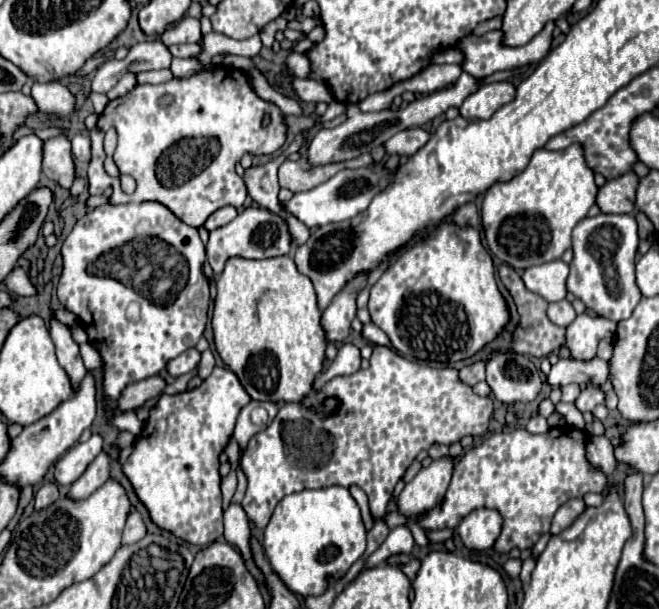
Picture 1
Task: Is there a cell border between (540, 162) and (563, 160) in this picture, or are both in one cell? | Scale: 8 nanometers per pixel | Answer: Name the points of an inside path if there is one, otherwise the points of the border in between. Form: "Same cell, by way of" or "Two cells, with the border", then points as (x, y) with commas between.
Same cell, by way of (547, 165)

